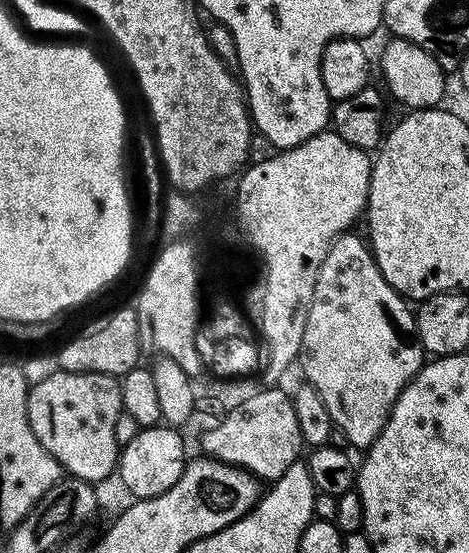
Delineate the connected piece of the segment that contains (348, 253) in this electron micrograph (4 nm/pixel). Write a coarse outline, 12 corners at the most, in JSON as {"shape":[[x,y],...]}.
{"shape":[[355,233],[333,241],[302,377],[352,448],[425,362],[408,300]]}

